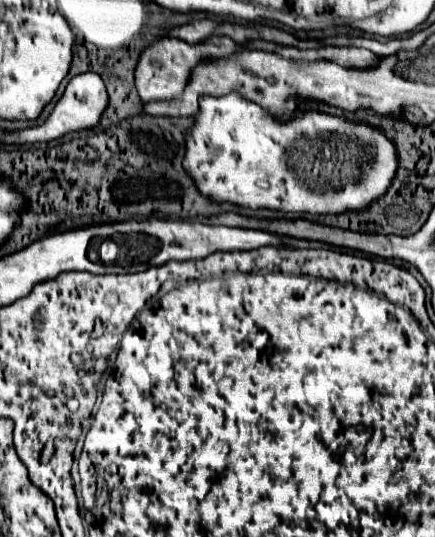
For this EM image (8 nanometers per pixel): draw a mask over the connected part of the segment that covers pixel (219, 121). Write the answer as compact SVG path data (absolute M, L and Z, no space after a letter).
M239 94L219 98L201 98L195 128L187 136L187 152L183 168L191 174L201 194L213 202L233 202L241 206L269 208L297 214L339 214L345 210L363 210L375 198L383 196L395 176L397 156L393 142L367 124L347 124L343 118L307 112L295 112L295 120L279 124L273 116L243 100Z

